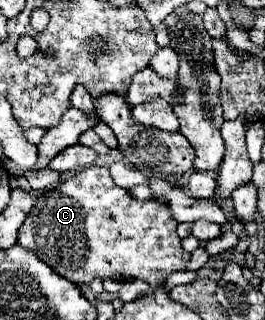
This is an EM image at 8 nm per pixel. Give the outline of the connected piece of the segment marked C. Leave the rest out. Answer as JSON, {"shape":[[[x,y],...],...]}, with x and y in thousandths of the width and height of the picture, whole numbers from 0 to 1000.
{"shape":[[[340,519],[287,538],[272,556],[234,569],[234,600],[158,606],[128,619],[121,656],[98,675],[68,725],[68,763],[121,781],[151,813],[166,813],[211,856],[279,881],[340,888],[355,869],[415,869],[438,881],[543,875],[574,900],[619,888],[626,863],[657,844],[694,844],[717,794],[687,775],[664,731],[664,694],[611,631],[589,625],[506,625],[483,594],[438,581],[408,544],[400,519]]]}

